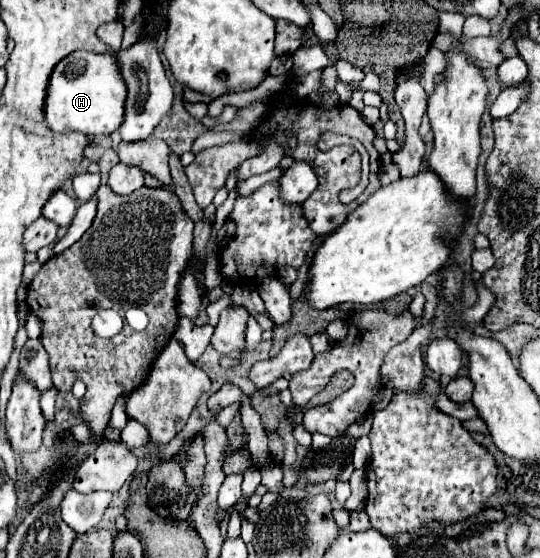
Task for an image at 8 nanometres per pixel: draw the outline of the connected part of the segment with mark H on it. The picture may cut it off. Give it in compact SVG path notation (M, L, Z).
M77 50L65 56L53 68L43 106L43 118L47 126L57 134L67 134L73 130L79 130L87 136L113 134L123 122L125 96L125 82L119 74L113 54L93 54Z

